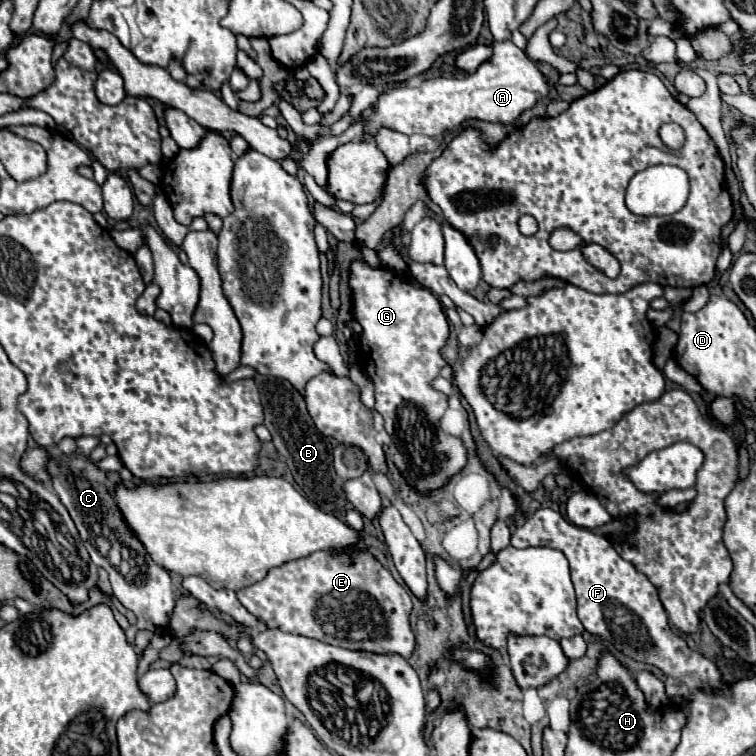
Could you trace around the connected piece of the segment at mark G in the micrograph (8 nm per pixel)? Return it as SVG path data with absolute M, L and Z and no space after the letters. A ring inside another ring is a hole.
M365 262L351 264L349 286L355 298L355 318L363 326L363 336L359 340L363 350L361 360L365 372L375 384L375 410L385 418L385 430L393 438L389 446L389 456L393 464L401 470L401 474L407 478L407 482L415 482L415 486L419 486L419 490L423 492L437 490L443 486L443 482L447 482L467 464L467 452L463 448L463 442L455 436L439 432L439 418L447 408L447 396L429 386L429 382L437 378L439 370L447 364L439 354L449 338L449 320L443 312L443 306L429 290L405 282L391 270L373 270Z

